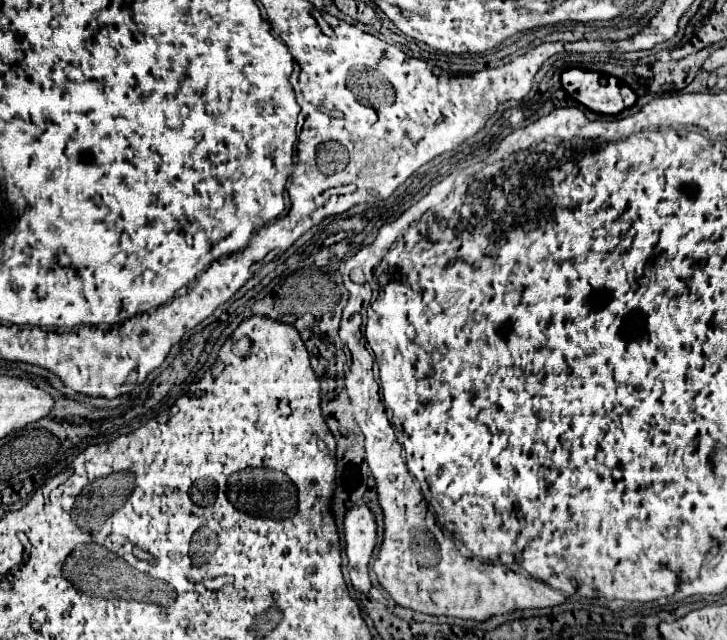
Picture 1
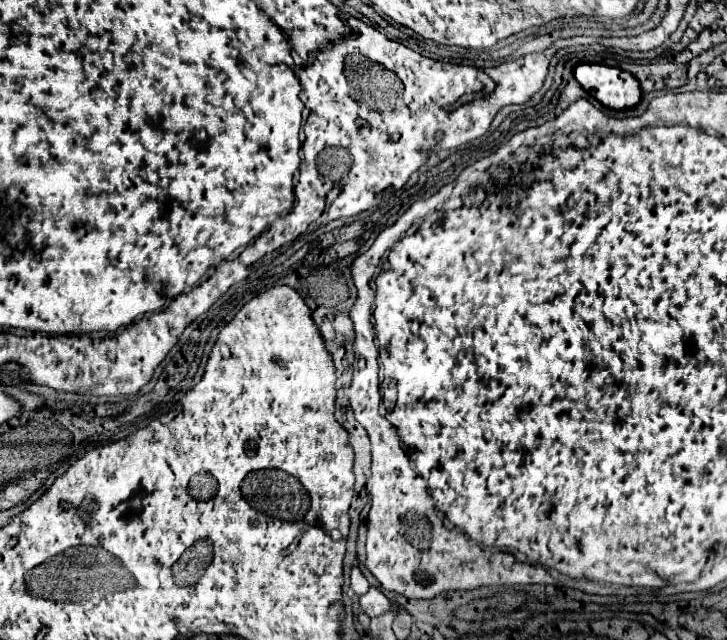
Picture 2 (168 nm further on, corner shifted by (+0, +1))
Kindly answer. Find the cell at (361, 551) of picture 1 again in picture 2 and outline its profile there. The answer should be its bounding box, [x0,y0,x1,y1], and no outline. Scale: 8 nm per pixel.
[350,566,370,596]

